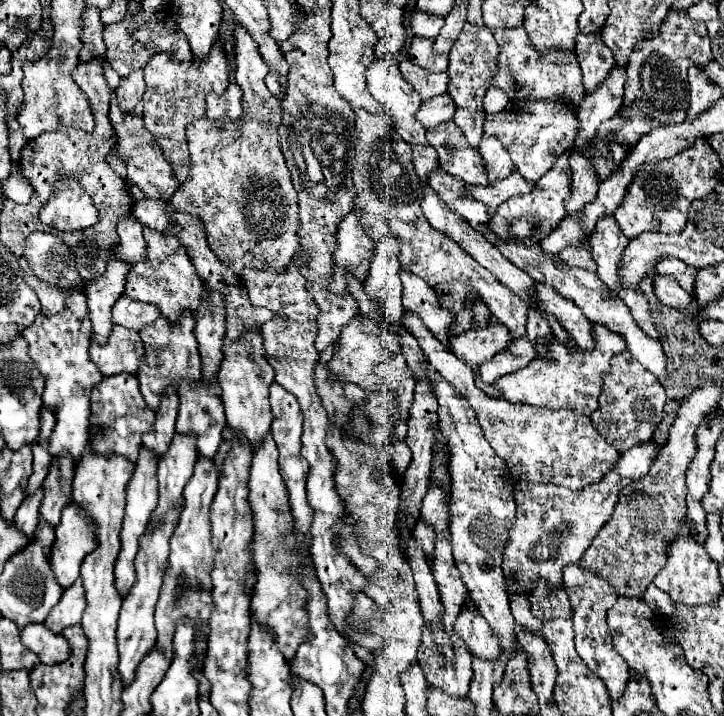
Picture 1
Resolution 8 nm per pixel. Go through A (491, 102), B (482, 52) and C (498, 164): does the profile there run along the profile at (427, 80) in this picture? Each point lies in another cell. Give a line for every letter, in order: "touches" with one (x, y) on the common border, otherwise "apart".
A: apart
B: touches (448, 81)
C: apart

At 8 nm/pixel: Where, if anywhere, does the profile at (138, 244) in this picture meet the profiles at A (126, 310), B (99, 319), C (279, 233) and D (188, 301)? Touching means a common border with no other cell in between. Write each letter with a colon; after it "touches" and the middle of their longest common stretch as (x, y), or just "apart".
A: apart
B: touches (120, 258)
C: touches (136, 219)
D: touches (145, 246)

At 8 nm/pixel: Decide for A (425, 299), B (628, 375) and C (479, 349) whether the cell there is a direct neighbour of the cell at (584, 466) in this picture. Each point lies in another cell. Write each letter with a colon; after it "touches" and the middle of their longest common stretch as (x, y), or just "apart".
A: touches (428, 329)
B: touches (602, 436)
C: touches (459, 357)

